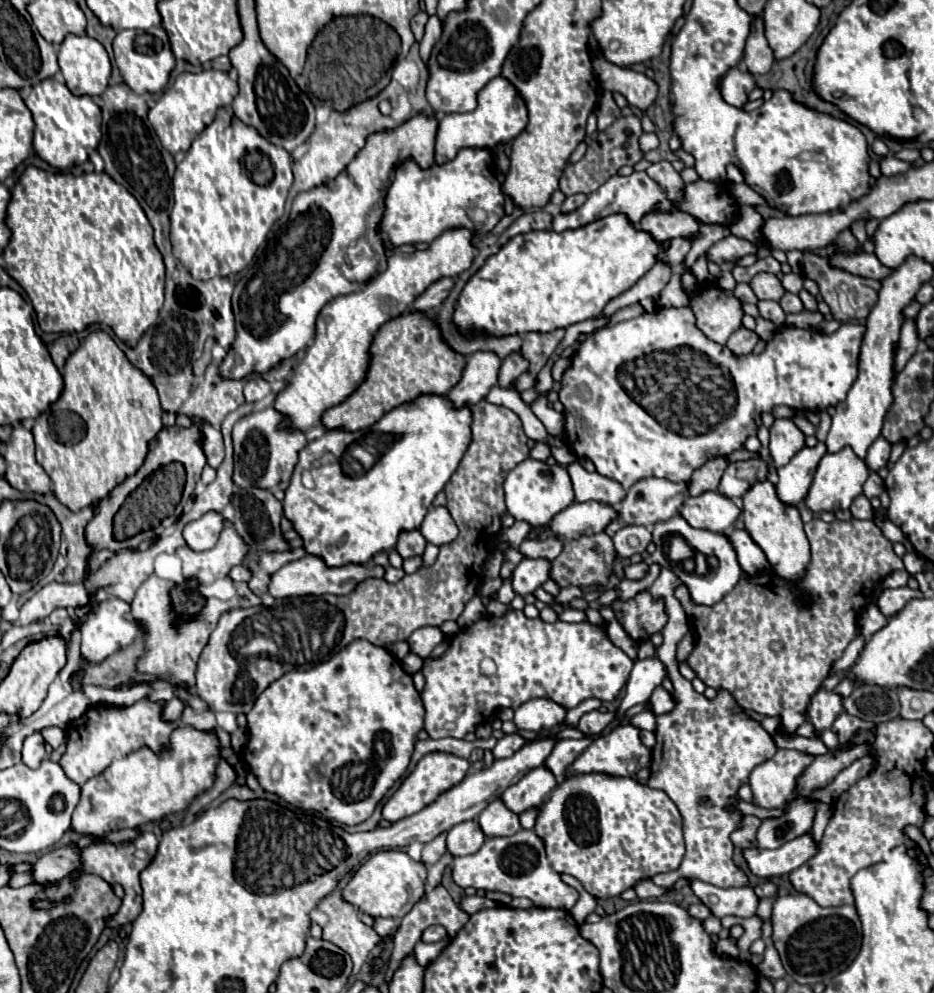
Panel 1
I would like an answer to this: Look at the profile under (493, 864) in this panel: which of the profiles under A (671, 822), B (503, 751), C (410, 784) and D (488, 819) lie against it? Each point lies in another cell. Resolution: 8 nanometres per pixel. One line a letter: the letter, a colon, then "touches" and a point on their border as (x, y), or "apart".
A: touches (545, 852)
B: apart
C: apart
D: touches (504, 836)

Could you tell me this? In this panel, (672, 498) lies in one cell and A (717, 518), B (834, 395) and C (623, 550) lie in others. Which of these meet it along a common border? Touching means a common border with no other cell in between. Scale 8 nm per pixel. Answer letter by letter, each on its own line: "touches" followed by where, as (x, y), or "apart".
A: touches (682, 504)
B: touches (657, 477)
C: touches (640, 524)

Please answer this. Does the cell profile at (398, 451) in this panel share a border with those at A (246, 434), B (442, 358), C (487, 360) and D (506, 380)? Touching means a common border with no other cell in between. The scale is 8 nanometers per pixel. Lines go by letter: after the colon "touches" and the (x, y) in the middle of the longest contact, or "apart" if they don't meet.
A: touches (296, 460)
B: touches (386, 413)
C: touches (454, 404)
D: apart

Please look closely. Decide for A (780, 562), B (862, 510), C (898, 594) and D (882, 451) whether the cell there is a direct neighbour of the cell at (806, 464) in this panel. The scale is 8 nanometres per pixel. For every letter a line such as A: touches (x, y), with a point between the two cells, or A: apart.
A: touches (780, 498)
B: apart
C: apart
D: apart

